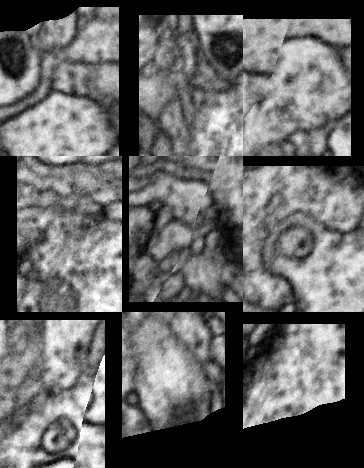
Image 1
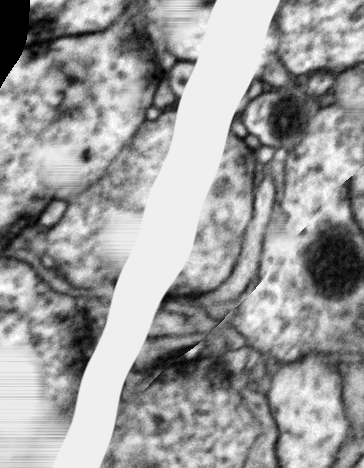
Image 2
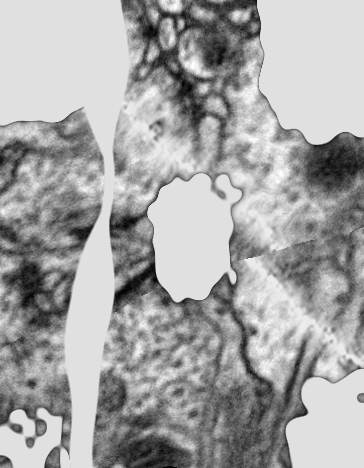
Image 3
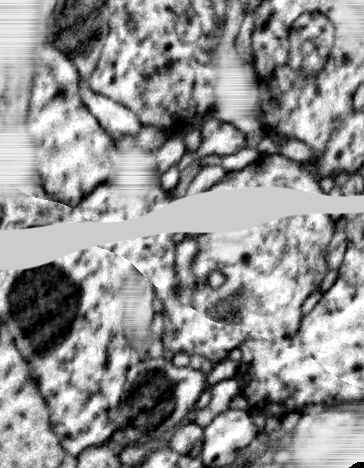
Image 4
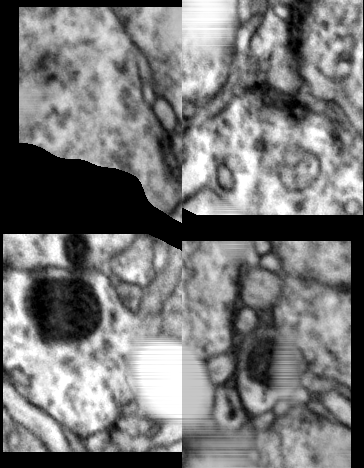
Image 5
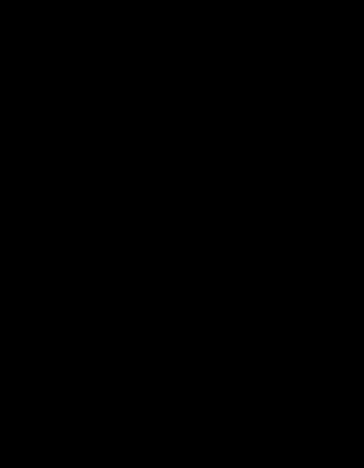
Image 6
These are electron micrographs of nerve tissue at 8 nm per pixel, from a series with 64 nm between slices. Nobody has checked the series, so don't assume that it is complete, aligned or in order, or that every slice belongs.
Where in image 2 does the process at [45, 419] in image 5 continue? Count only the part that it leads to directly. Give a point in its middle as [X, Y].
[264, 196]

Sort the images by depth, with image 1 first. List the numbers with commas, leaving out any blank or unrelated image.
1, 3, 2, 5, 4

